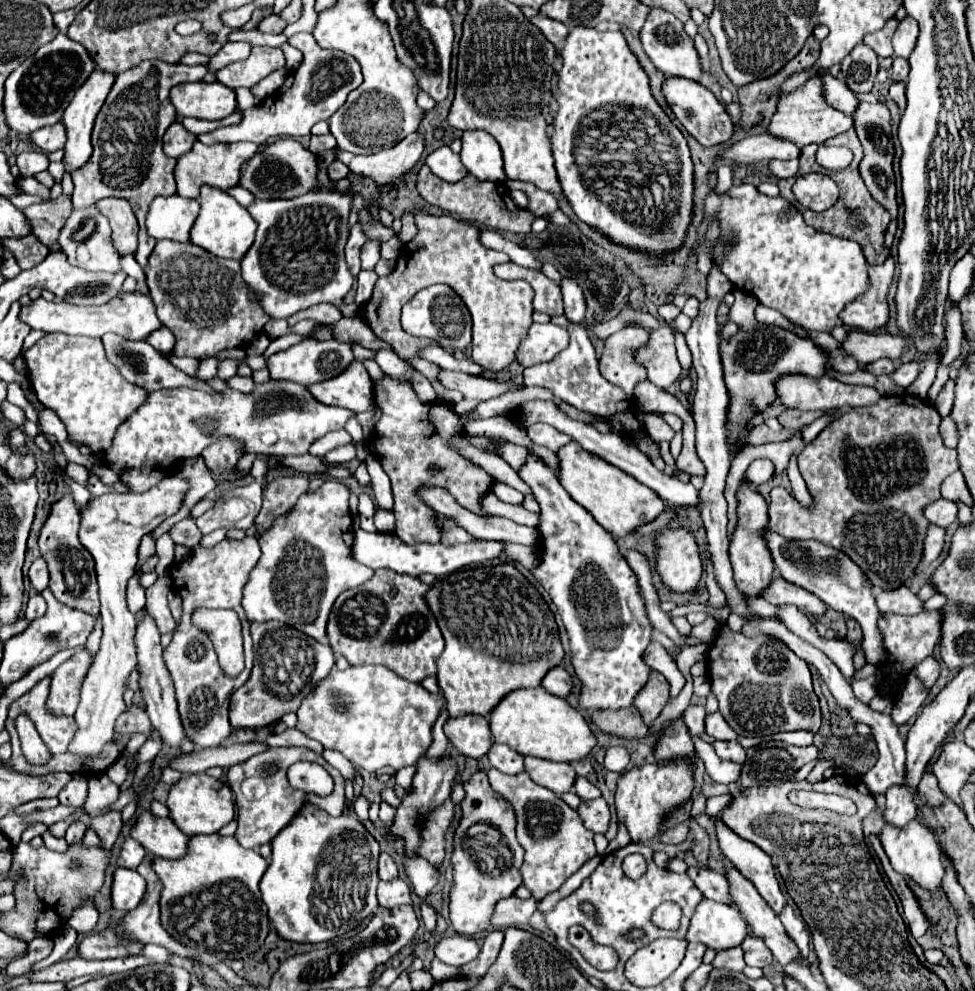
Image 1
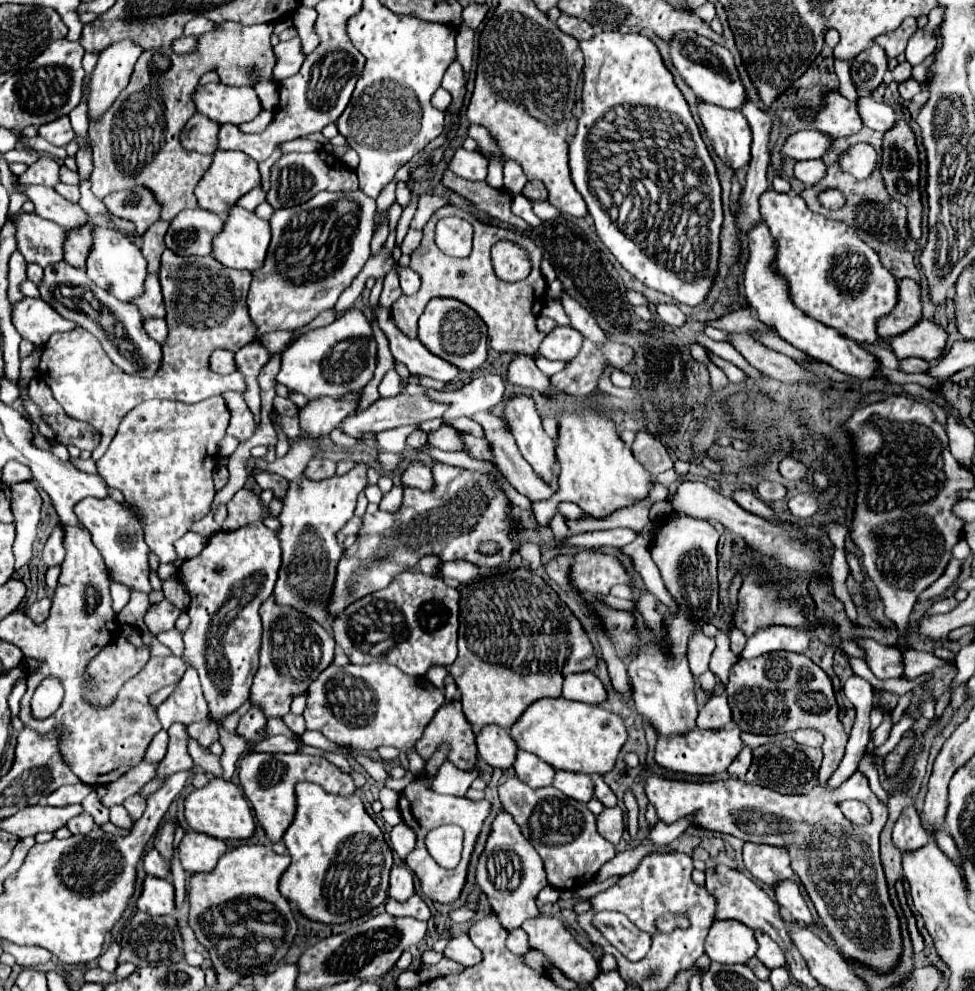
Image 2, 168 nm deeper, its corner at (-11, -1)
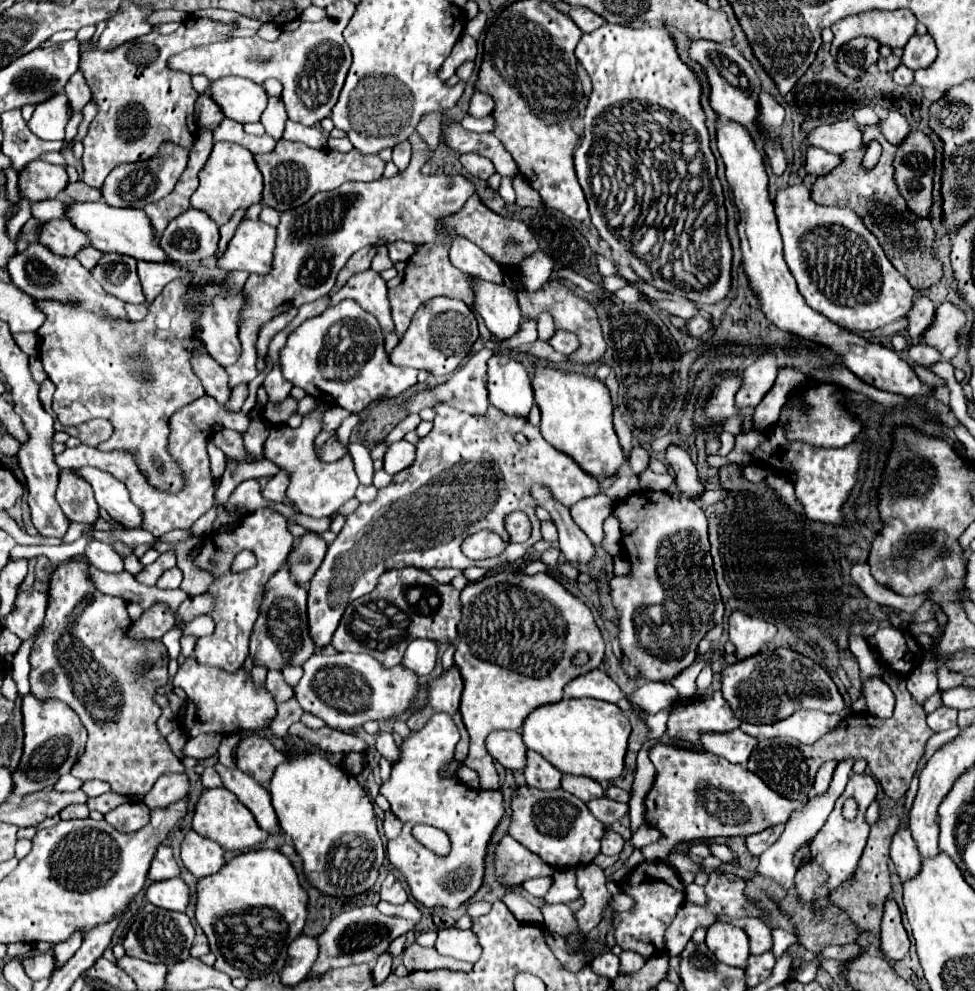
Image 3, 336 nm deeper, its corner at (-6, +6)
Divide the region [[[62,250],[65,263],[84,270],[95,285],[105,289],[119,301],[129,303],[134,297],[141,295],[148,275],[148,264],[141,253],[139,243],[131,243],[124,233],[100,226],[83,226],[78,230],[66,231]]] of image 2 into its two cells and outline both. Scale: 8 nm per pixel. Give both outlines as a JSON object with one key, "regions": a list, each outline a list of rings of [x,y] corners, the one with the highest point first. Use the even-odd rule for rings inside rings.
{"regions":[[[[83,226],[74,231],[66,231],[62,248],[65,263],[84,270],[86,256],[88,256],[90,250],[91,236],[92,228],[90,226]]],[[[100,226],[92,228],[90,250],[86,256],[84,271],[95,285],[105,289],[119,301],[129,303],[130,300],[142,293],[144,281],[148,275],[147,266],[139,243],[131,243],[125,238],[124,233],[118,232],[116,229],[104,229]]]]}

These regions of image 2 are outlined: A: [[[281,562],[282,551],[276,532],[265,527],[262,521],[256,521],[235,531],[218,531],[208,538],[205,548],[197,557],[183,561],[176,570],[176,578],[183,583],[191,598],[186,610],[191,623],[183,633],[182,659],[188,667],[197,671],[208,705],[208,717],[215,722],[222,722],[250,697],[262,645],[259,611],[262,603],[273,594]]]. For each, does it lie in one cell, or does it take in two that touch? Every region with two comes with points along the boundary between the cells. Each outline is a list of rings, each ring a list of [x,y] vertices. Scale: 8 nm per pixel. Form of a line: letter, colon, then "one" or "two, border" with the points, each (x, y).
A: one

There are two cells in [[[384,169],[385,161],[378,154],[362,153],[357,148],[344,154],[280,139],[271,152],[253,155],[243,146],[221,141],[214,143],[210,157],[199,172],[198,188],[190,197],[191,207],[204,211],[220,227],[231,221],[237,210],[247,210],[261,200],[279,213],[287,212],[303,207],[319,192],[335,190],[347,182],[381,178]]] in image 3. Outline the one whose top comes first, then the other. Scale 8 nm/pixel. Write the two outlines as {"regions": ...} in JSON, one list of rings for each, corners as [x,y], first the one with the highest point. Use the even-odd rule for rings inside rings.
{"regions":[[[[284,139],[277,140],[271,152],[254,155],[254,160],[263,177],[263,204],[279,213],[303,207],[315,194],[335,190],[347,182],[374,181],[382,177],[385,169],[385,161],[376,153],[362,153],[352,148],[344,154]]],[[[221,141],[213,145],[210,157],[199,172],[199,185],[190,197],[191,207],[204,211],[217,226],[223,226],[232,219],[237,210],[247,210],[263,201],[263,177],[257,168],[254,155],[243,146]]]]}

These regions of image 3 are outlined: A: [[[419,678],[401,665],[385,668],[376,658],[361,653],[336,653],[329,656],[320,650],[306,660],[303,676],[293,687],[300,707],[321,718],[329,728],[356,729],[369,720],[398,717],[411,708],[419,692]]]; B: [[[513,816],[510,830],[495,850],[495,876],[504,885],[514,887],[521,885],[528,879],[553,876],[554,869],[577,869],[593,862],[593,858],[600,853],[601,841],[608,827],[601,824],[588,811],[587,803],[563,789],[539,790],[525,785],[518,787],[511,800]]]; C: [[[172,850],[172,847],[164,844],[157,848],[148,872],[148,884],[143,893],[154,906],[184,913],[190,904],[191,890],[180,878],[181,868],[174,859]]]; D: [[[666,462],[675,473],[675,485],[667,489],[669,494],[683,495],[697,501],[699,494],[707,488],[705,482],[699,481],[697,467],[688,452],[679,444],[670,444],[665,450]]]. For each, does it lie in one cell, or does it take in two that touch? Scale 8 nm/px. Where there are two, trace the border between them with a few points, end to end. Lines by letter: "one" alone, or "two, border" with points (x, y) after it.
A: one
B: two, border (507, 834), (519, 841), (530, 851), (533, 851), (553, 869)
C: two, border (179, 877), (176, 876), (159, 882), (148, 883)
D: one

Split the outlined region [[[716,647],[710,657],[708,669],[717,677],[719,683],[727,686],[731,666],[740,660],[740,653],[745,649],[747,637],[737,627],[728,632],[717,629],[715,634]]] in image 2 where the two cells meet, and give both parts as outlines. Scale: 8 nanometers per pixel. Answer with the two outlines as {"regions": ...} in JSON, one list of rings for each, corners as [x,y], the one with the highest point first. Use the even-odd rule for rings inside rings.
{"regions":[[[[735,627],[735,629],[731,630],[729,633],[729,648],[733,651],[733,653],[735,653],[735,655],[740,657],[740,653],[742,653],[742,650],[745,649],[747,637],[737,627]]],[[[717,629],[715,634],[716,647],[710,657],[708,669],[717,677],[719,683],[727,686],[729,682],[729,672],[731,666],[740,660],[730,647],[729,632],[726,629]]]]}

